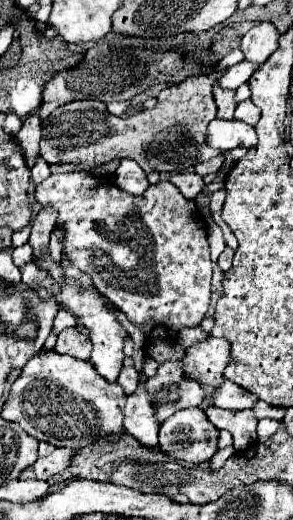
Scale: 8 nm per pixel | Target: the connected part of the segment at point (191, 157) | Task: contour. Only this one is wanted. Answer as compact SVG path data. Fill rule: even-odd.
M225 70L188 77L184 83L166 87L158 95L154 109L128 117L116 117L102 109L102 101L72 101L58 107L42 121L40 155L46 163L74 163L80 169L94 169L112 159L132 159L146 173L192 171L194 165L218 157L222 151L206 145L206 129L214 119L214 81Z

